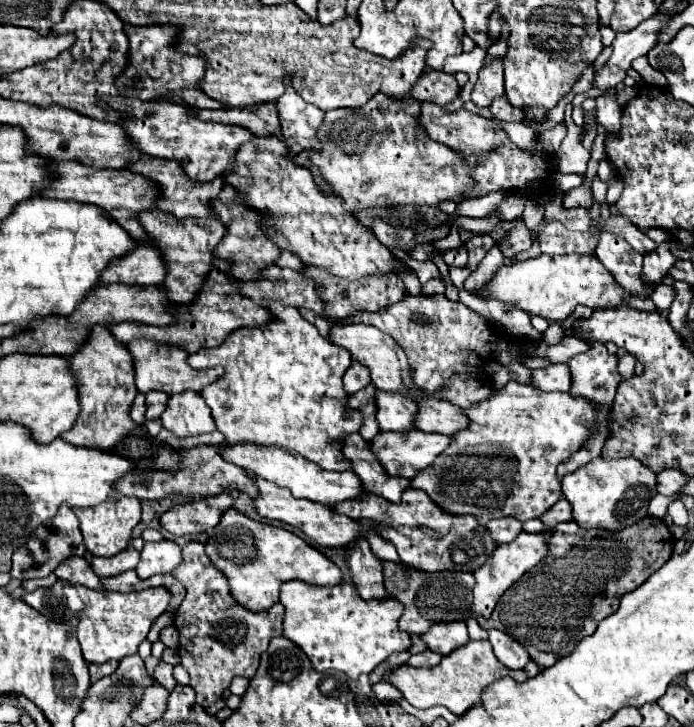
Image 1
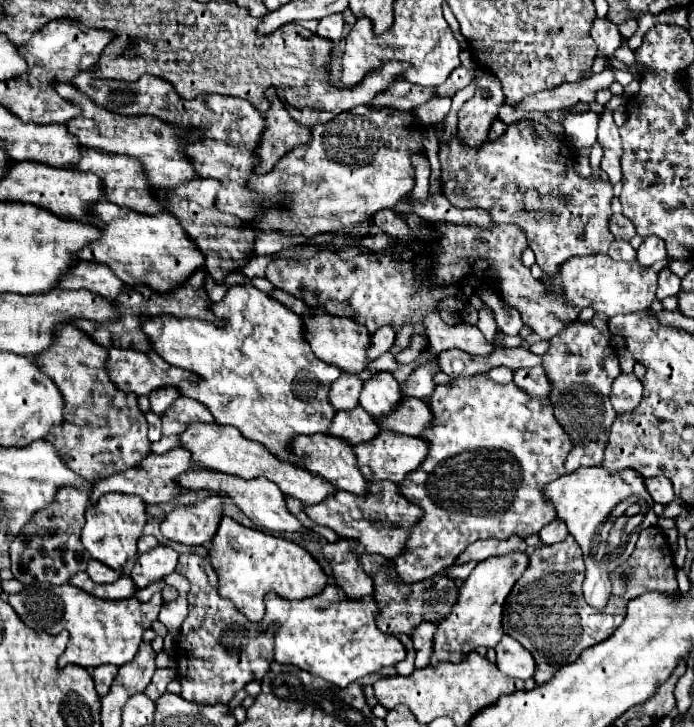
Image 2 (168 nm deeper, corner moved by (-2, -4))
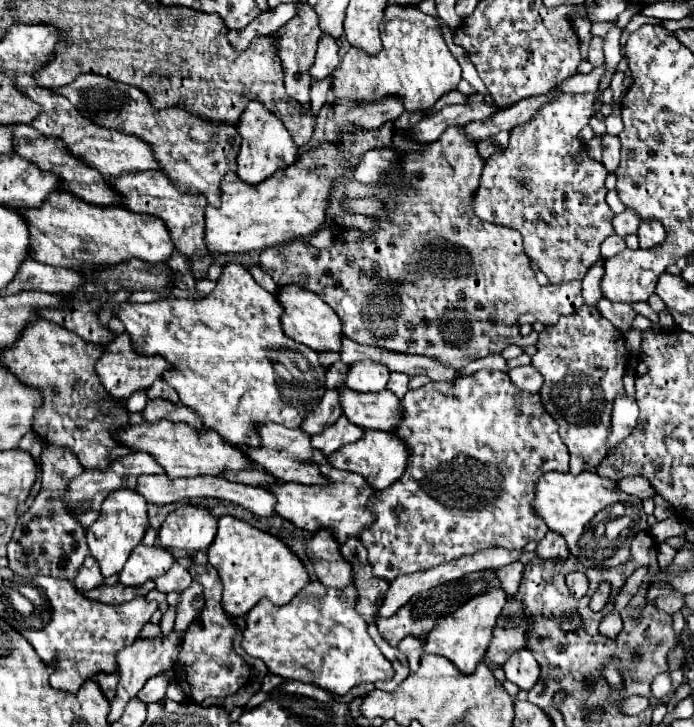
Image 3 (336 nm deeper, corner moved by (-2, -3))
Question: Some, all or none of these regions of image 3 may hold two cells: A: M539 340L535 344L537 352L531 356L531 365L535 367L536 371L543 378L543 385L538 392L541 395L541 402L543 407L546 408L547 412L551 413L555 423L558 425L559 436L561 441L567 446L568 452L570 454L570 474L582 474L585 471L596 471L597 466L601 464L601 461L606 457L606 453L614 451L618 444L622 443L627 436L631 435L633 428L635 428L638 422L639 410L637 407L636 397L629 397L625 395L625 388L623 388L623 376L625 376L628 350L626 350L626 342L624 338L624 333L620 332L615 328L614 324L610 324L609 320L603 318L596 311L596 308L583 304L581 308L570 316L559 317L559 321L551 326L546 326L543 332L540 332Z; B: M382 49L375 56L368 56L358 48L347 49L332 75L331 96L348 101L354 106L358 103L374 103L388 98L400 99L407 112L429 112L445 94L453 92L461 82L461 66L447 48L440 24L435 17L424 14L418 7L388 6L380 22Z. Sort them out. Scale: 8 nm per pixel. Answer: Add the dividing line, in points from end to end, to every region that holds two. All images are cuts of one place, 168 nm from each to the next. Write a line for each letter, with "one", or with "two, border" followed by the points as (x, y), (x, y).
A: two, border (624, 395), (620, 395), (612, 403), (610, 432), (606, 438), (606, 452)
B: one

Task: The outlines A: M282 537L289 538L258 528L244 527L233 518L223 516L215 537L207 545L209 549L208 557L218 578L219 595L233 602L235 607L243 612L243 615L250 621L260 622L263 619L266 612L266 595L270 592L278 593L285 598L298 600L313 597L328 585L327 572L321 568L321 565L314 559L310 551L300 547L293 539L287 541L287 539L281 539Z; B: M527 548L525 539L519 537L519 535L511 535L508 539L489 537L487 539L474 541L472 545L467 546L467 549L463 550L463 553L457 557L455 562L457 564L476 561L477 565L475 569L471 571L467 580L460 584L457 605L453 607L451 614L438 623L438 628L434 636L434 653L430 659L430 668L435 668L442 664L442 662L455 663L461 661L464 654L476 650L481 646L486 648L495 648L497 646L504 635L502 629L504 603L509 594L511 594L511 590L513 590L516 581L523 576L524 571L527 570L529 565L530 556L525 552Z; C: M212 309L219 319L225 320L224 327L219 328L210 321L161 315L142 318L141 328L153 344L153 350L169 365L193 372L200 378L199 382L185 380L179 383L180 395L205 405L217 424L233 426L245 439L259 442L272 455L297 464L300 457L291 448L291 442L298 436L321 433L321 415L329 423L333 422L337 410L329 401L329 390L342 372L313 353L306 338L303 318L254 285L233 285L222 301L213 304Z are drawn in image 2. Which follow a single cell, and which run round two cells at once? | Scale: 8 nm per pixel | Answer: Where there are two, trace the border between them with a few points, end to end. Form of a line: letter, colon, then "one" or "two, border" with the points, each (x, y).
A: one
B: two, border (524, 552), (506, 552), (504, 554), (488, 556), (477, 562)
C: one

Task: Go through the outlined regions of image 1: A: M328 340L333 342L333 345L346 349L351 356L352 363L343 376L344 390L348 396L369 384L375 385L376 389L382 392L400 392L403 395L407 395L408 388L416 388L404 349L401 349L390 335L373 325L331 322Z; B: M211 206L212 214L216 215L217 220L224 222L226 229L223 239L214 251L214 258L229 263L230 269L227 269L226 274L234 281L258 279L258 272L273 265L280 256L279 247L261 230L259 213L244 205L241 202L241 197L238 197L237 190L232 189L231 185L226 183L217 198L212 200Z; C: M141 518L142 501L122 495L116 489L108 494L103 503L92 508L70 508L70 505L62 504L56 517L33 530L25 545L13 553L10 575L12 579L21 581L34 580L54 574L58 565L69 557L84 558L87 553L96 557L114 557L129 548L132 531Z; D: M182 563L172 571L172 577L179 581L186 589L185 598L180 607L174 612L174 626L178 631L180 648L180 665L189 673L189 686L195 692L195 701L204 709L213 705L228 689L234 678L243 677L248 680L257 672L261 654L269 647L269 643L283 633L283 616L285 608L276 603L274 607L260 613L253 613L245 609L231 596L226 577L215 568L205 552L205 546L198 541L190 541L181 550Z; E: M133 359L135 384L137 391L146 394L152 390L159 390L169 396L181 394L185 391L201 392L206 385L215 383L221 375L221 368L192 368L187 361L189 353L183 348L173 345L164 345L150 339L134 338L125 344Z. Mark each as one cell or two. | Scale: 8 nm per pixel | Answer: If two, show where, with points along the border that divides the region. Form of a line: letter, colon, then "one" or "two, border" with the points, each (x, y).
A: two, border (352, 361), (358, 361), (368, 370), (370, 383)
B: one
C: two, border (72, 508), (71, 510), (77, 517), (84, 547), (88, 552)
D: one
E: one

